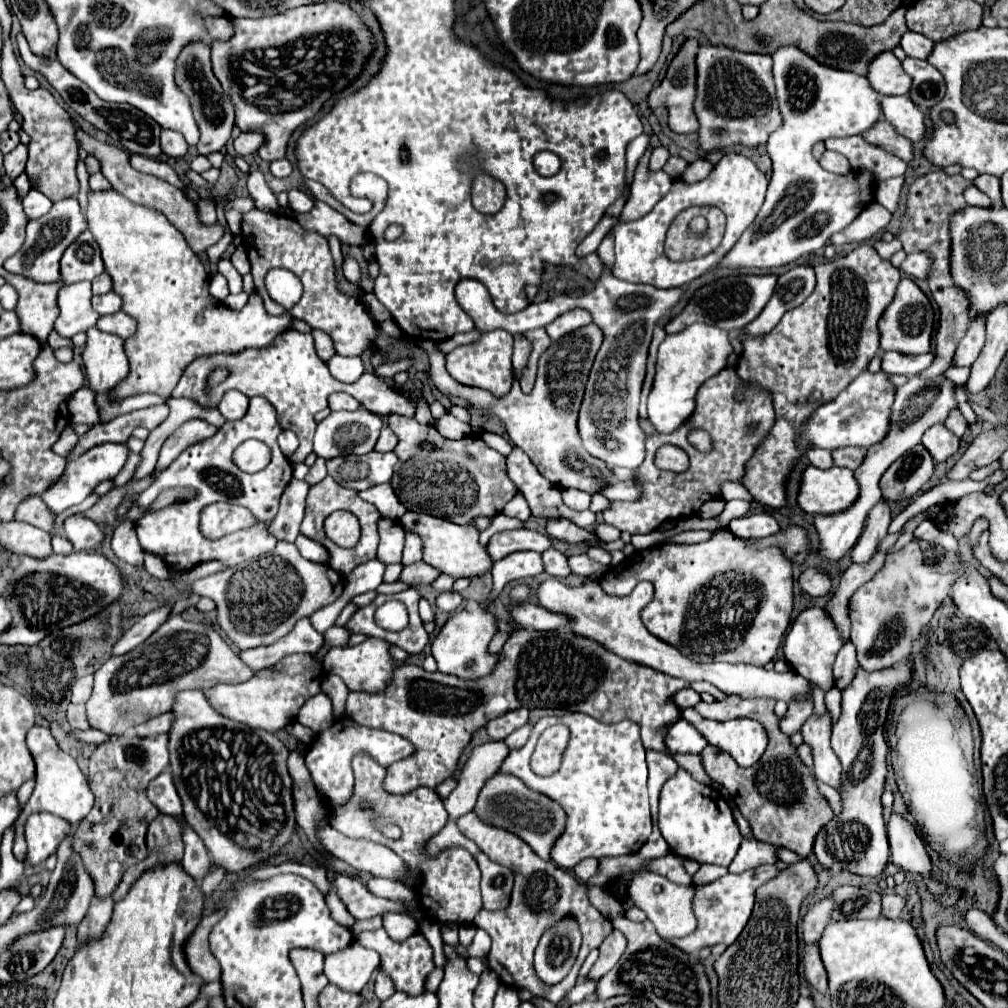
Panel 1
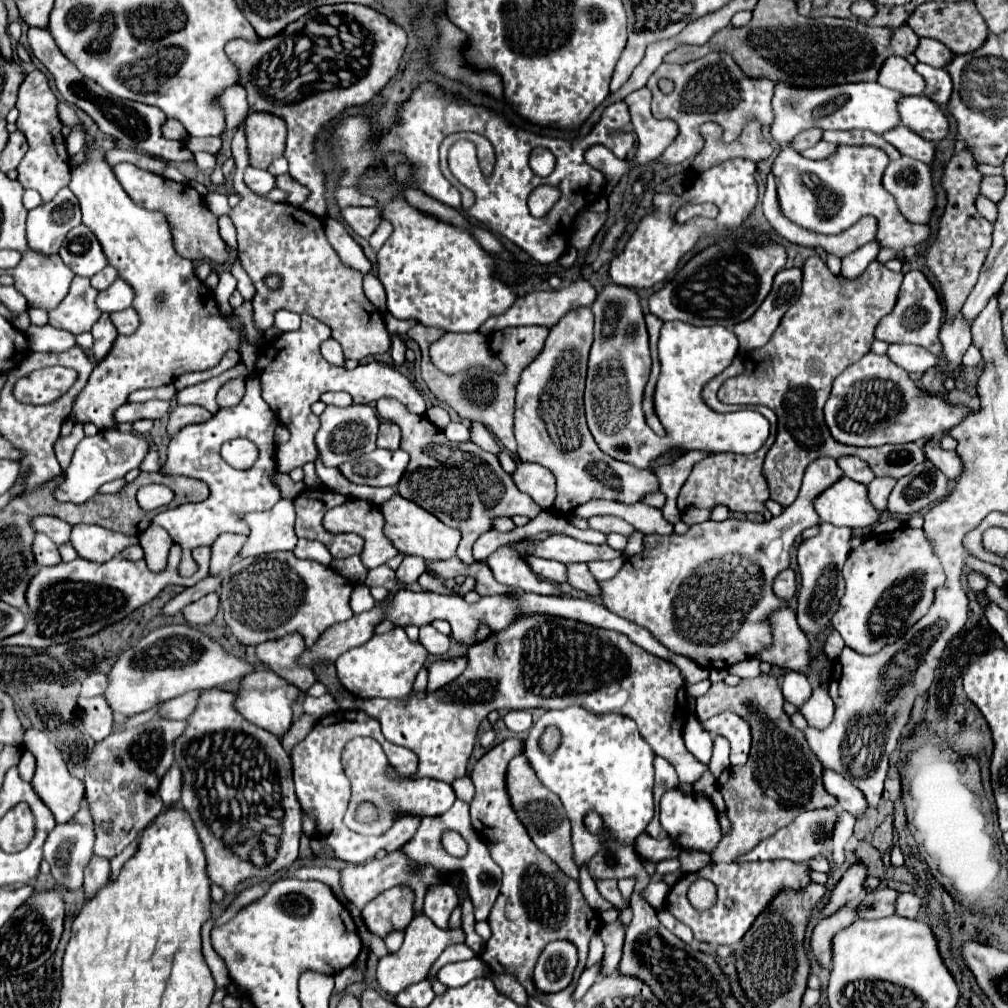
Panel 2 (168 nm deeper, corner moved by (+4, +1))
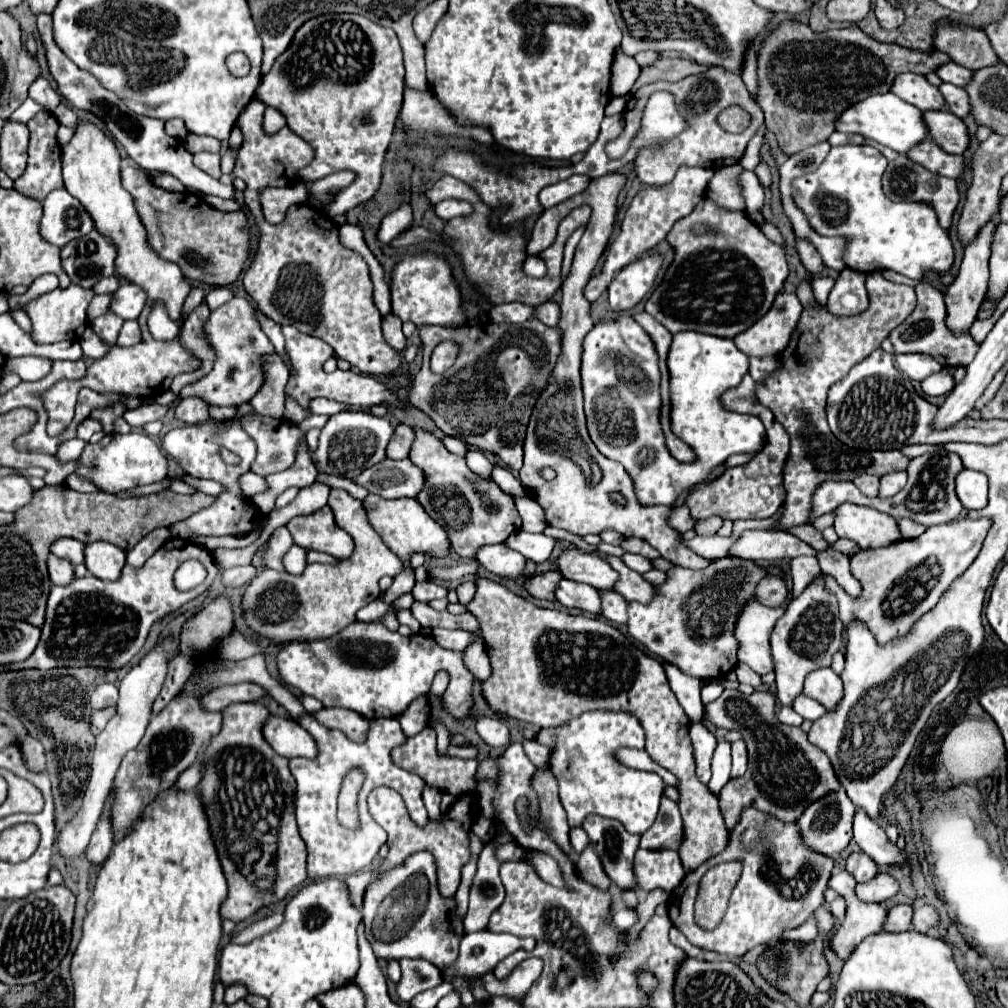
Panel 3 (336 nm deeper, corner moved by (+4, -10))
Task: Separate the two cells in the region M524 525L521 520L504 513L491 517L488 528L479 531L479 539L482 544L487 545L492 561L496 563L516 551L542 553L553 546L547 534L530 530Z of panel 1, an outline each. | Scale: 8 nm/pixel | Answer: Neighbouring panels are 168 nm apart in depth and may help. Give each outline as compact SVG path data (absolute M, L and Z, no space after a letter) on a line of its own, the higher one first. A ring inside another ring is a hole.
M504 513L495 514L491 517L490 524L485 530L479 531L480 542L484 545L487 545L490 541L491 536L497 532L502 532L503 530L508 529L518 529L524 527L524 523L521 520L517 520L514 517L505 515Z
M520 527L503 530L491 536L487 543L487 552L496 563L497 560L516 551L545 552L553 546L552 543L547 534Z

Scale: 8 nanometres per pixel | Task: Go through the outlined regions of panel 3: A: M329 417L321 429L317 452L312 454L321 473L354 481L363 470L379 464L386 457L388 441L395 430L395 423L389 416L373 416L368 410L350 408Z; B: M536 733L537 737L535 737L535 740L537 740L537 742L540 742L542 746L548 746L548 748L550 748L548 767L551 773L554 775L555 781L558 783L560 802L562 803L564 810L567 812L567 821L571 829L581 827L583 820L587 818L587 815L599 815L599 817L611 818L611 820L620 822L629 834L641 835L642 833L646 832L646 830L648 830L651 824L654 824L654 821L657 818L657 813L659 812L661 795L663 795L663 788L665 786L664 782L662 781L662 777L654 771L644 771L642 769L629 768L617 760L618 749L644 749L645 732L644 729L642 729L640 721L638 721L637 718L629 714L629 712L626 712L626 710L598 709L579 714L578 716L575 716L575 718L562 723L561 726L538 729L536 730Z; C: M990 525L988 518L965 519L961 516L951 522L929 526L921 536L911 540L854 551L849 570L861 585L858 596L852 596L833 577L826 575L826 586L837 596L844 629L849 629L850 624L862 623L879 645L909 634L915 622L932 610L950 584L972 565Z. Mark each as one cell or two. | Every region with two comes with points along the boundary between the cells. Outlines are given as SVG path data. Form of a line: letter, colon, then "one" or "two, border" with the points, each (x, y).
A: one
B: one
C: one

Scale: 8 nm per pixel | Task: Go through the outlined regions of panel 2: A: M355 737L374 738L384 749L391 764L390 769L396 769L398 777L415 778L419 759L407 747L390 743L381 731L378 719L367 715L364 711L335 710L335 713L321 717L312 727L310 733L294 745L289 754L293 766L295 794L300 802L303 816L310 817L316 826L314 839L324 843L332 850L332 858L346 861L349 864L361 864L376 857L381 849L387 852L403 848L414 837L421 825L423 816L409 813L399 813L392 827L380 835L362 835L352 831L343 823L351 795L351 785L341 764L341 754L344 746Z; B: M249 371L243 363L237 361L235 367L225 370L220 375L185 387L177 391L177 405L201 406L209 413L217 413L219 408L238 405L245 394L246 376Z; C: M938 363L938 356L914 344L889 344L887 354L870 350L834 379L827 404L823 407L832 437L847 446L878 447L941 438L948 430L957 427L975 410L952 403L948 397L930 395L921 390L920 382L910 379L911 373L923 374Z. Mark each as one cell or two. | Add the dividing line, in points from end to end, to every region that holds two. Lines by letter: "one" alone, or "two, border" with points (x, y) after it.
A: one
B: two, border (245, 377), (237, 375), (226, 380), (219, 387), (216, 394), (216, 401), (219, 407)
C: two, border (887, 353), (894, 362), (909, 374)

